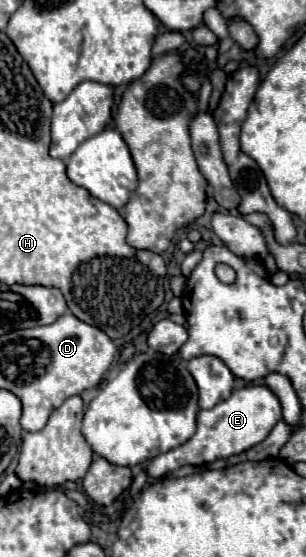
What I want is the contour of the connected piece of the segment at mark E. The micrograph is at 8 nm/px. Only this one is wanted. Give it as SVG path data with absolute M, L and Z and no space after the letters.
M244 386L240 390L234 390L232 396L220 402L218 406L210 410L200 410L196 434L190 440L186 440L182 446L156 456L148 464L146 472L152 478L162 478L168 472L174 472L188 464L198 466L198 464L208 464L214 460L230 458L234 454L242 454L248 448L260 444L280 420L282 420L280 402L268 386Z

